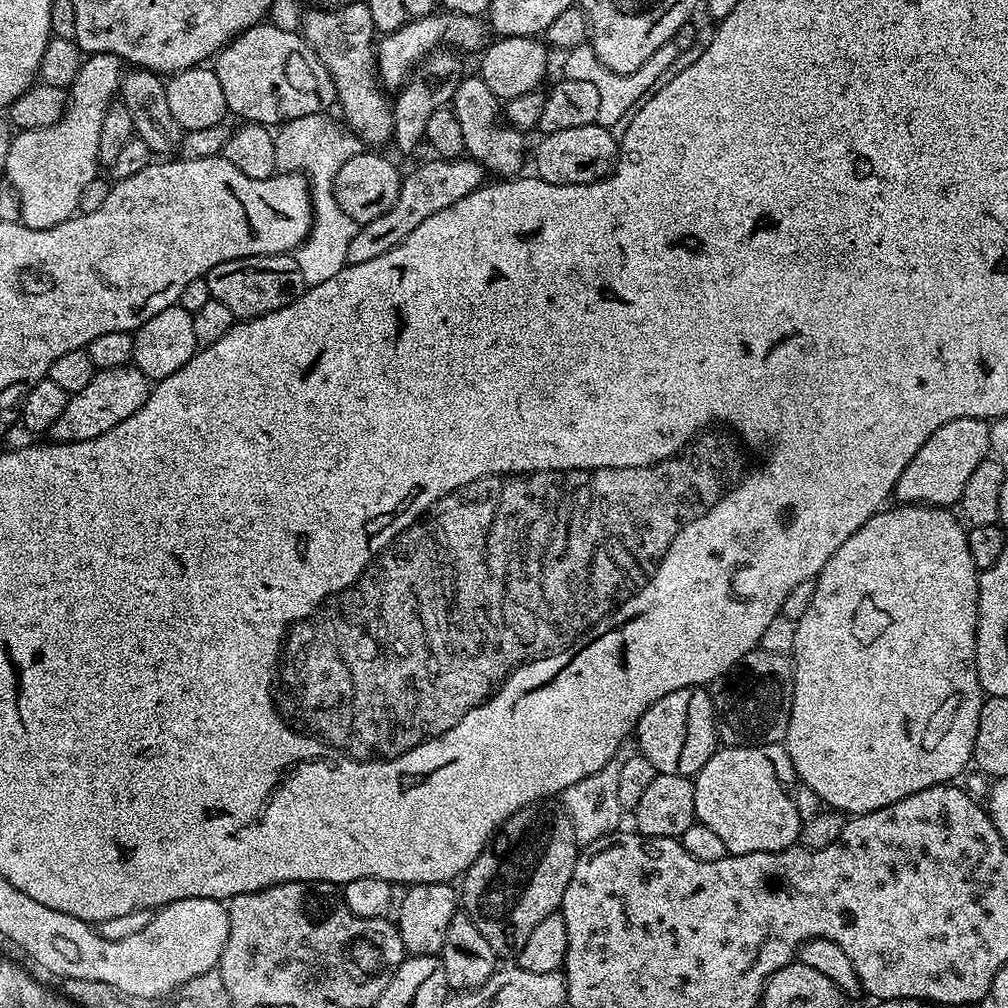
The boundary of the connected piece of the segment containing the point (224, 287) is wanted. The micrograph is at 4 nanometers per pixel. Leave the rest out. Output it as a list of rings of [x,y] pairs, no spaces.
[[[295,255],[251,256],[227,260],[214,266],[206,277],[213,300],[232,311],[240,320],[253,320],[255,316],[265,316],[274,310],[282,310],[290,302],[298,299],[305,290],[302,270],[298,270]]]

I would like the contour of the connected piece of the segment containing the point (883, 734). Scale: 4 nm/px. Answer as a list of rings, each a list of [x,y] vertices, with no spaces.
[[[897,503],[896,508],[892,507],[875,512],[864,525],[854,530],[854,534],[850,534],[850,538],[846,538],[846,542],[842,542],[842,546],[838,546],[838,550],[834,550],[834,554],[830,554],[830,562],[826,562],[826,566],[822,566],[816,576],[814,598],[806,614],[802,614],[802,618],[796,621],[794,650],[790,653],[794,683],[786,737],[788,757],[799,783],[810,786],[810,790],[814,790],[814,794],[818,794],[818,798],[822,798],[829,809],[852,816],[882,810],[882,806],[890,806],[910,794],[918,794],[918,790],[955,781],[955,776],[972,760],[978,734],[978,718],[986,699],[986,693],[980,688],[976,669],[980,578],[978,569],[974,566],[974,558],[970,558],[965,525],[958,519],[955,511],[944,506]]]

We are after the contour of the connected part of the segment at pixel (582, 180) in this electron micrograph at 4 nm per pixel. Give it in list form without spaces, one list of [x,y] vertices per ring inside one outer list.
[[[595,123],[590,126],[577,126],[571,130],[549,132],[543,137],[544,141],[536,148],[535,175],[551,184],[574,186],[575,184],[592,184],[595,180],[603,180],[615,169],[618,159],[618,141],[611,137],[609,129]]]

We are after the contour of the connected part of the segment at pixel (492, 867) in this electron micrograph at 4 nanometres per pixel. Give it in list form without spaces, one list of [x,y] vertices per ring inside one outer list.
[[[529,806],[518,810],[500,825],[495,836],[485,847],[484,852],[468,867],[458,888],[458,900],[464,911],[482,930],[486,942],[490,942],[490,950],[494,950],[497,957],[515,957],[516,953],[526,946],[530,934],[542,918],[550,918],[562,902],[566,894],[566,886],[570,886],[570,878],[574,874],[576,857],[578,855],[578,841],[574,834],[574,826],[570,822],[568,813],[563,807],[556,806],[553,812],[543,812],[543,807]]]

